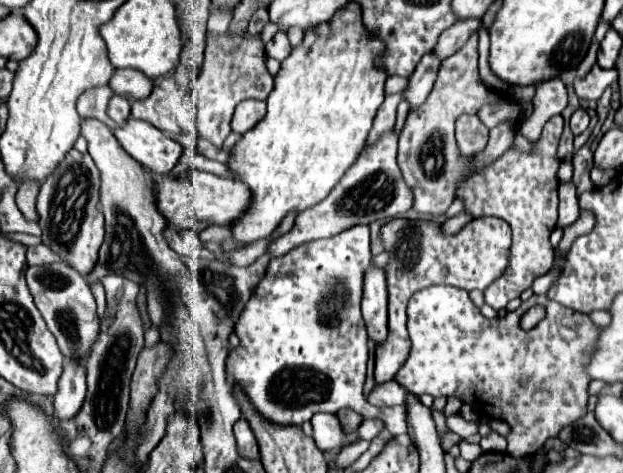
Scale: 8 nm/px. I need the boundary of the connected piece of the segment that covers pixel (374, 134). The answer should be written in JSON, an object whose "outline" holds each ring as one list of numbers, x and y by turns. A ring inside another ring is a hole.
{"outline":[[400,92,386,96,384,104,380,106,380,110,378,110,376,118,374,118,374,126,372,126,372,130,370,130,368,144,376,142,376,140,382,136,384,130,390,130,390,128,394,126,394,122,396,122,396,106,402,102,402,98,404,98,404,96,400,96]]}

